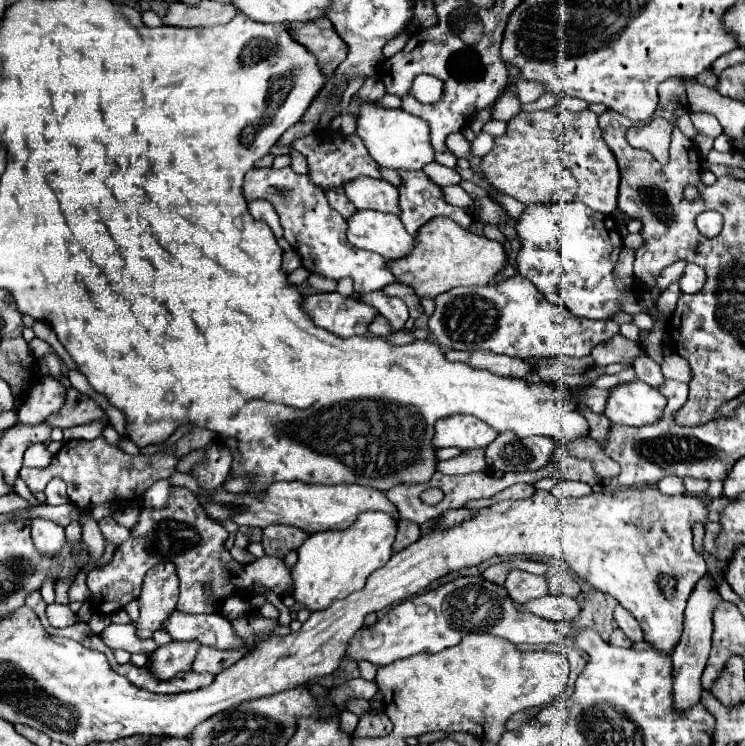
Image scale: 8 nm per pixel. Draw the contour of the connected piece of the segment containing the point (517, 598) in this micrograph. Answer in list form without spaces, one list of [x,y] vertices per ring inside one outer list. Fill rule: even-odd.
[[[512,570],[508,574],[504,586],[508,588],[508,594],[516,604],[526,604],[526,602],[542,598],[550,592],[546,576],[528,574],[524,570]]]

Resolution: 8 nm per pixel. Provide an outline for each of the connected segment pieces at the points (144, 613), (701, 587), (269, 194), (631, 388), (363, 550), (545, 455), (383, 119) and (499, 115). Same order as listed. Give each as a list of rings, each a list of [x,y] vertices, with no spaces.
[[[168,564],[154,566],[142,584],[138,596],[140,620],[136,624],[140,638],[152,638],[156,630],[162,628],[164,618],[176,608],[178,602],[178,576],[176,568]]]
[[[704,574],[698,584],[694,586],[688,604],[686,604],[686,614],[684,614],[684,632],[682,638],[676,646],[676,650],[672,652],[674,658],[674,702],[678,710],[686,710],[688,706],[696,704],[700,700],[702,694],[702,686],[700,686],[700,676],[702,670],[708,662],[710,656],[710,646],[712,646],[712,614],[716,610],[716,606],[722,602],[720,592],[716,590],[716,586],[712,586],[712,578],[708,574]]]
[[[290,166],[286,168],[254,168],[244,178],[244,196],[248,202],[268,200],[278,216],[284,232],[288,232],[288,244],[298,252],[302,266],[310,274],[320,274],[324,278],[340,280],[344,276],[354,280],[354,290],[368,294],[394,282],[386,260],[380,254],[352,246],[346,240],[346,220],[330,208],[324,198],[324,190],[316,186],[308,174],[296,174]]]
[[[642,380],[614,386],[606,400],[604,414],[612,422],[626,426],[644,426],[660,418],[666,398]]]
[[[366,510],[346,530],[328,530],[312,534],[298,548],[298,562],[290,570],[294,580],[294,598],[310,612],[330,606],[336,598],[364,588],[366,578],[392,558],[392,544],[398,534],[398,520],[388,512]]]
[[[502,432],[486,448],[486,462],[494,470],[524,472],[546,466],[554,452],[554,440],[544,436],[518,438],[512,432]]]
[[[354,98],[358,104],[356,112],[356,136],[362,138],[368,154],[386,168],[398,170],[422,170],[428,162],[434,160],[432,146],[428,142],[428,124],[422,118],[408,114],[402,108],[384,108],[378,102],[364,102]]]
[[[506,88],[504,92],[500,92],[500,96],[494,100],[494,104],[488,106],[490,114],[494,120],[504,120],[510,122],[512,118],[516,118],[516,114],[522,112],[522,104],[516,96],[514,88]]]

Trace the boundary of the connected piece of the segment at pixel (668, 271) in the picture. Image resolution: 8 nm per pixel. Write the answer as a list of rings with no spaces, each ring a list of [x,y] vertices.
[[[674,262],[674,264],[670,264],[668,268],[664,268],[662,274],[656,278],[656,288],[662,292],[662,290],[666,290],[672,282],[678,282],[678,278],[680,278],[682,272],[684,272],[684,266],[686,266],[686,262]]]

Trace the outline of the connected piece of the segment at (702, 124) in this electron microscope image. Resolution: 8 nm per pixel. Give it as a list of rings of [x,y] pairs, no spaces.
[[[690,112],[690,118],[692,118],[692,124],[694,128],[698,130],[698,134],[702,136],[708,136],[708,138],[718,138],[722,134],[722,126],[716,118],[712,118],[710,114],[692,114]]]

